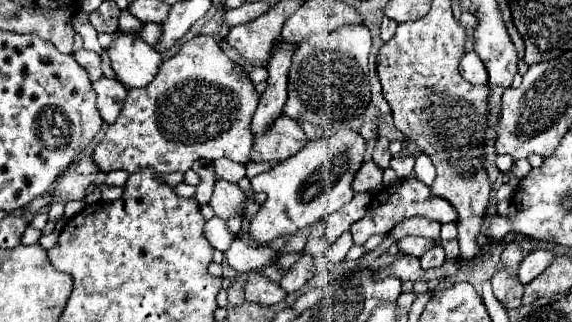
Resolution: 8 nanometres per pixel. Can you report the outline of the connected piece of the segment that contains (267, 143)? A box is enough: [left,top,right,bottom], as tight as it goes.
[252,115,306,163]

